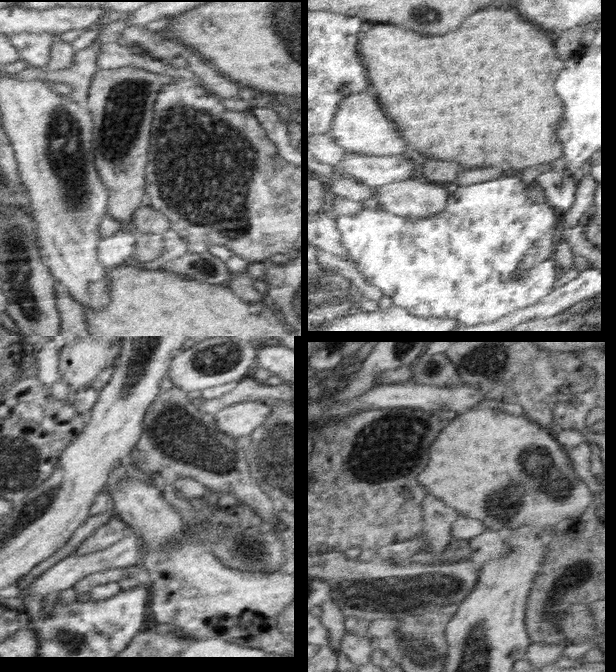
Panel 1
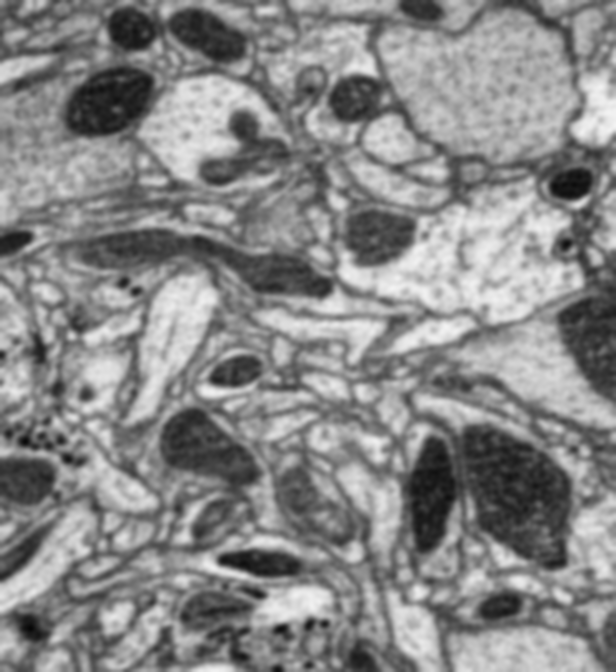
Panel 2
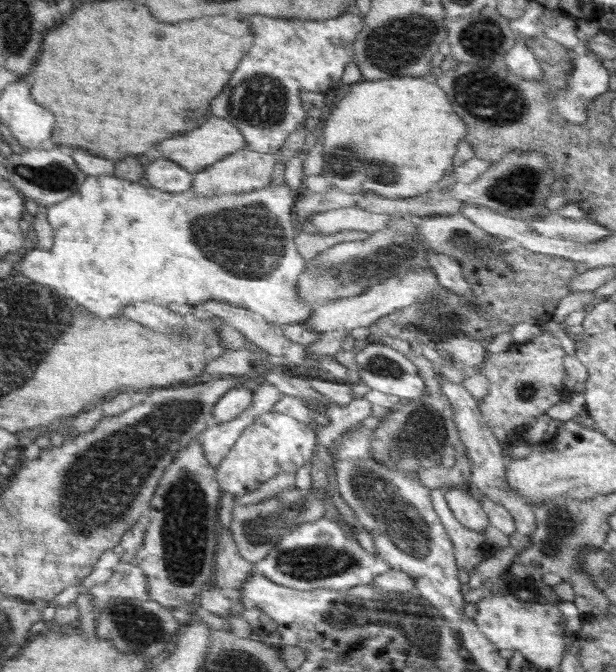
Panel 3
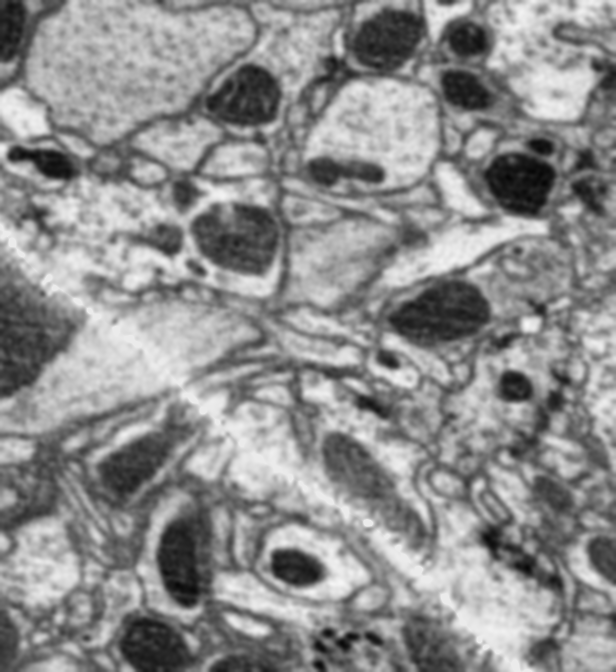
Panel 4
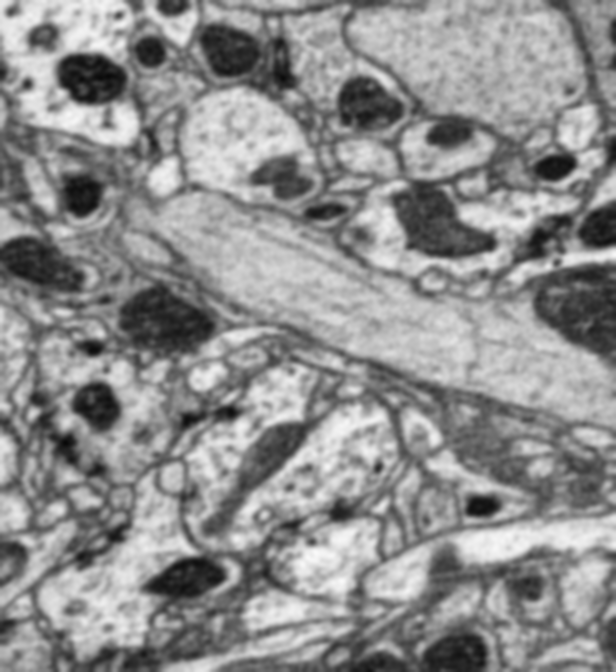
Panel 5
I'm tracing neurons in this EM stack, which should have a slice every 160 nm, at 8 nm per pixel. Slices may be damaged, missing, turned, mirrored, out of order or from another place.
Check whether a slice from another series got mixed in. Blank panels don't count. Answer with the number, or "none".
none

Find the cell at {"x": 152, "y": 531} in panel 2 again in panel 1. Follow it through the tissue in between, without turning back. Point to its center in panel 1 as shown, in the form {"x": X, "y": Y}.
{"x": 115, "y": 529}

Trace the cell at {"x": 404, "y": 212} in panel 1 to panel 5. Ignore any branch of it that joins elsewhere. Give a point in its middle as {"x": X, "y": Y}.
{"x": 375, "y": 158}

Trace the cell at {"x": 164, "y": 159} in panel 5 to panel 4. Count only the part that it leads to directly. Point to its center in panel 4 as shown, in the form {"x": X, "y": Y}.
{"x": 452, "y": 184}

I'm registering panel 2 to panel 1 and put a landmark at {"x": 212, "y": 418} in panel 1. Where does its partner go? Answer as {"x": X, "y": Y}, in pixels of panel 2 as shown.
{"x": 227, "y": 433}

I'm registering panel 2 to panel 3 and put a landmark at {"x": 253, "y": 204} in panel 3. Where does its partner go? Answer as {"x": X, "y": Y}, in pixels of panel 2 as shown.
{"x": 362, "y": 204}

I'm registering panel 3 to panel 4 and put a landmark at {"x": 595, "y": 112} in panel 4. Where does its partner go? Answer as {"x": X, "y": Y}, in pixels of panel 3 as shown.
{"x": 602, "y": 118}

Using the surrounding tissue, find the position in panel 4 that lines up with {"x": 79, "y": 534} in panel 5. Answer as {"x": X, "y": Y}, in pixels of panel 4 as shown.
{"x": 529, "y": 528}

